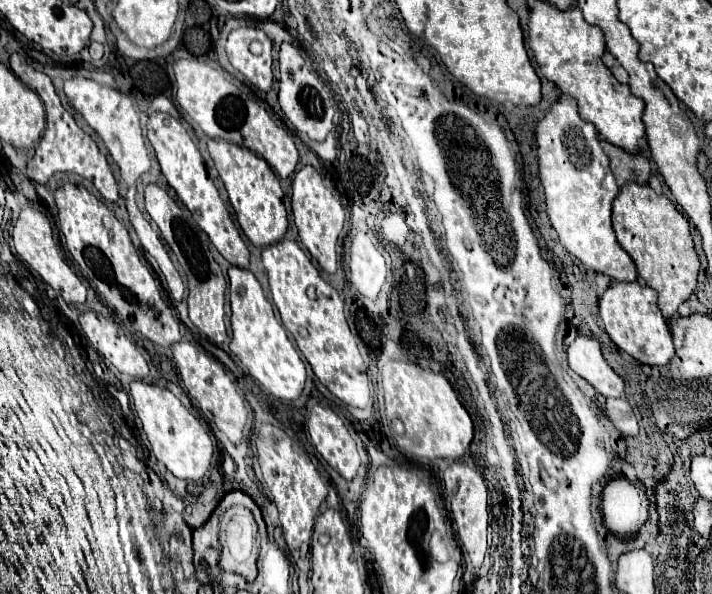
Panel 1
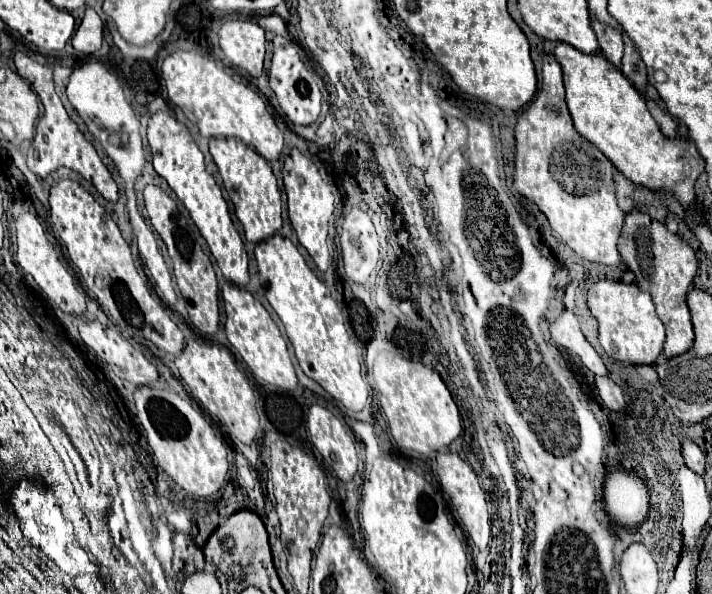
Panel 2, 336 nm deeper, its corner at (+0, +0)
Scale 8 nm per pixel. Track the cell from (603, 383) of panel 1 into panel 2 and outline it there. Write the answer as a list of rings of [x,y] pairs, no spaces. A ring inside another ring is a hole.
[[[563,311],[561,317],[551,325],[551,337],[557,345],[575,351],[589,371],[593,371],[595,375],[607,375],[607,369],[605,369],[601,357],[589,345],[585,335],[581,333],[579,321],[571,311]]]

